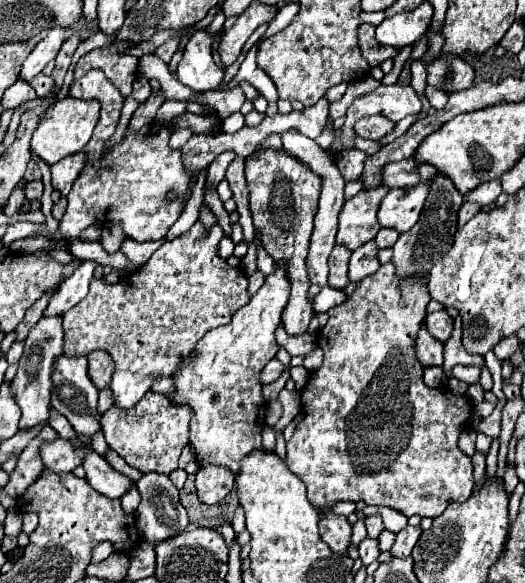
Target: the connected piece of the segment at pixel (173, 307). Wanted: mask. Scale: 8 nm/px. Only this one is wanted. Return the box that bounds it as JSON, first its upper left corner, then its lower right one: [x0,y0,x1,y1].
[63,221,249,407]

